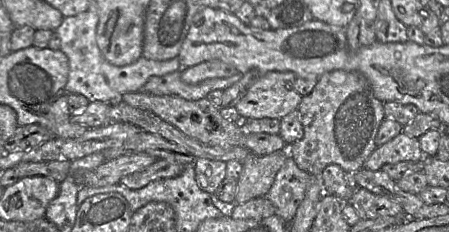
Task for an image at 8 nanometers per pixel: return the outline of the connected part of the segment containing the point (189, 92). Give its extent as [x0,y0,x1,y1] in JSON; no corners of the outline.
[141,71,243,100]

